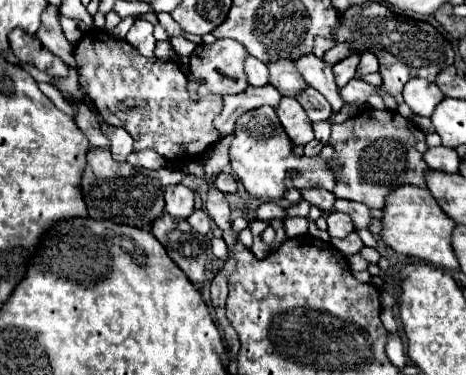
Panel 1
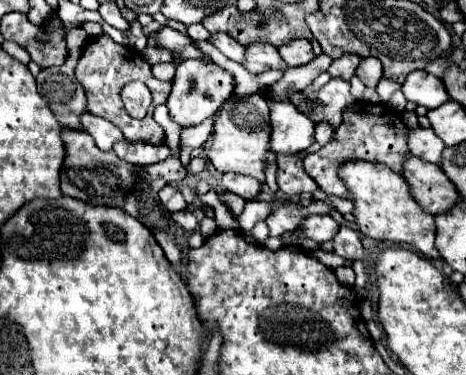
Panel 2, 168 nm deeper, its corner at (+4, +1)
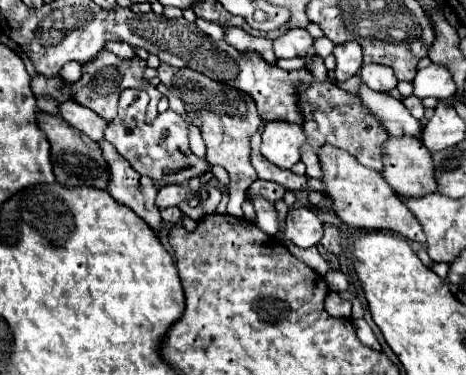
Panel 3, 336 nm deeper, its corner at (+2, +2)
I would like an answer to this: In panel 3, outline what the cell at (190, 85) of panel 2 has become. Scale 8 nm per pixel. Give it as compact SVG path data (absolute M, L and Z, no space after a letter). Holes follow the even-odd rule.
M127 89L119 95L117 117L107 125L105 139L131 163L139 175L147 175L161 183L187 183L191 177L201 177L209 163L199 159L189 149L189 127L181 115L167 109L159 113L151 123L145 121L149 97L145 91Z

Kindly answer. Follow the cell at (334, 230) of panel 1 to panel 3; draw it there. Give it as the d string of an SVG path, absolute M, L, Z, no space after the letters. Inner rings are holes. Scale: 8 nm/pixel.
M307 207L289 209L285 223L285 239L293 241L297 247L313 247L323 237L323 223Z

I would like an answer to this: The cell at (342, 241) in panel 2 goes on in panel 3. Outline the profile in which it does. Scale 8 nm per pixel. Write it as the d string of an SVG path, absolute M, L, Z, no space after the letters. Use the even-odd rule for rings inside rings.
M325 223L325 233L323 233L323 239L321 239L321 245L331 251L331 253L341 253L341 243L339 243L339 229L335 225L329 225Z

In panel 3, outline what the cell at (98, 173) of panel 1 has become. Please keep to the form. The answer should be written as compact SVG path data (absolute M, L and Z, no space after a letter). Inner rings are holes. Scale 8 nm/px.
M39 111L37 123L39 123L39 129L47 135L47 141L51 145L53 173L55 173L59 183L107 189L109 171L107 171L107 163L105 163L105 159L101 155L101 147L95 141L87 139L87 135L83 135L75 127L69 127L69 123L65 123L59 115L43 115Z

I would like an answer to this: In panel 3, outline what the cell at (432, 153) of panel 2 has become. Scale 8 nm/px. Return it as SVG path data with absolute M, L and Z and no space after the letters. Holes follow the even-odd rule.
M363 81L359 83L357 97L367 107L367 111L371 111L371 115L375 115L379 119L379 123L383 125L383 129L389 135L421 137L419 121L407 111L407 107L399 99L395 99L387 93L375 93Z

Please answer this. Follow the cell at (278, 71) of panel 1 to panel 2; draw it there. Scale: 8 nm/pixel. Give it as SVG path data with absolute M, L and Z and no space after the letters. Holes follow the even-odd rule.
M251 44L245 50L247 50L245 68L253 74L261 74L267 68L285 72L285 68L287 68L285 60L281 60L281 56L279 56L279 50L273 48L271 44Z

